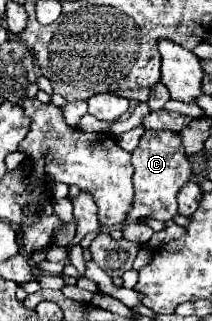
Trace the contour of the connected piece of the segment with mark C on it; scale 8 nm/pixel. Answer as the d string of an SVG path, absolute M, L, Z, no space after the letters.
M145 131L137 149L132 152L131 163L135 167L133 207L125 217L125 223L133 223L139 217L153 217L169 221L177 215L177 193L191 177L191 163L183 151L183 143L177 133L149 133Z

